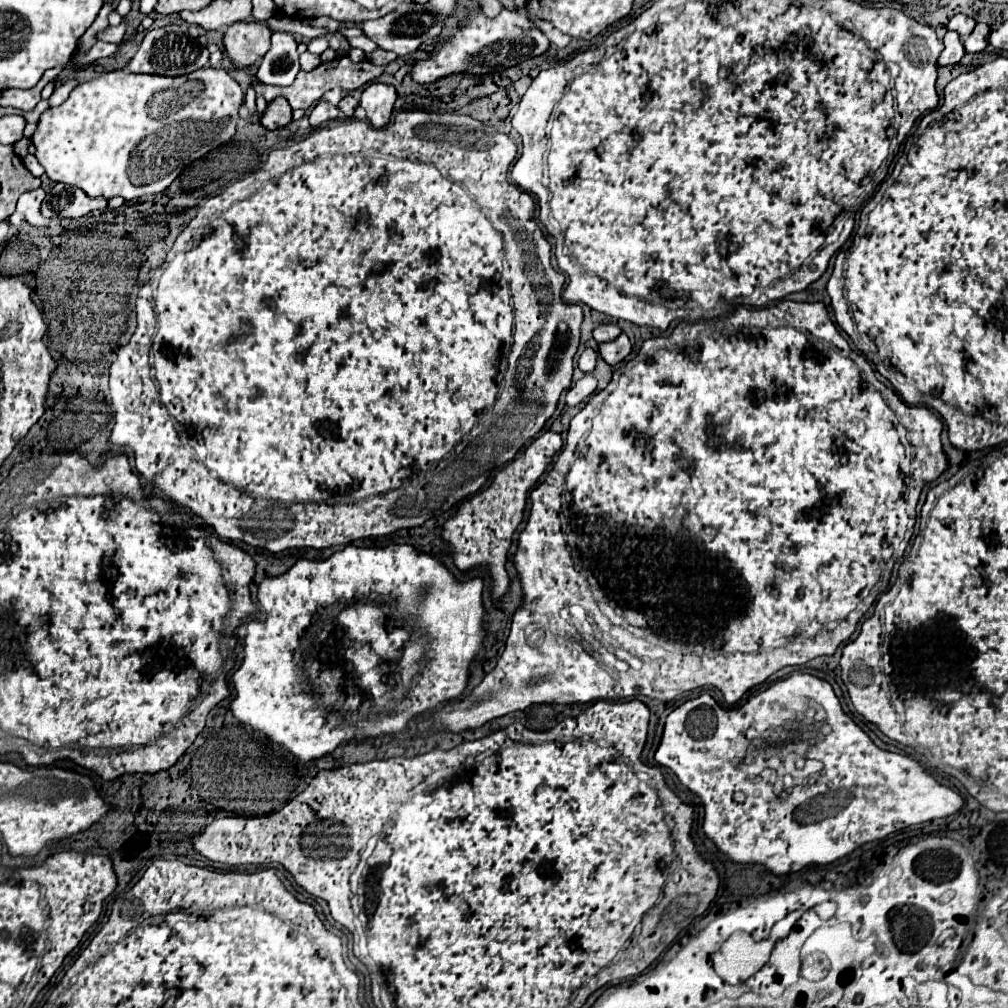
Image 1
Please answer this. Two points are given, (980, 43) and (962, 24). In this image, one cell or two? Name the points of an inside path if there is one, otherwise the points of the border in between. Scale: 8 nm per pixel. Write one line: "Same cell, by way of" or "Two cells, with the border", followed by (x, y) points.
Two cells, with the border (962, 41), (965, 41), (965, 39), (967, 39), (967, 37), (969, 37), (969, 35), (973, 32), (973, 29), (976, 27), (976, 23)

